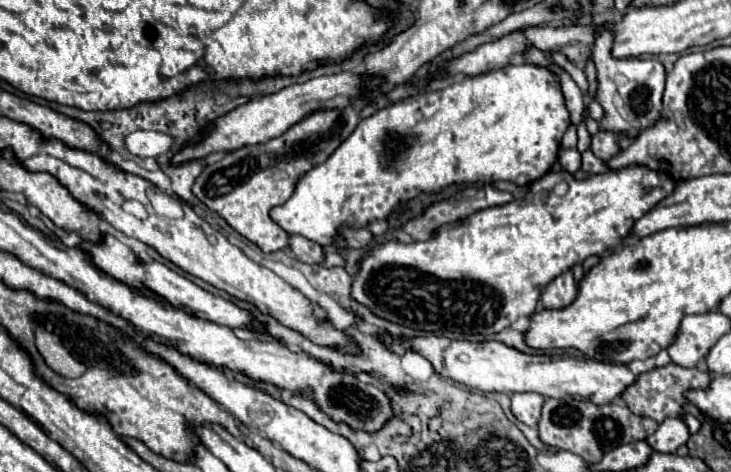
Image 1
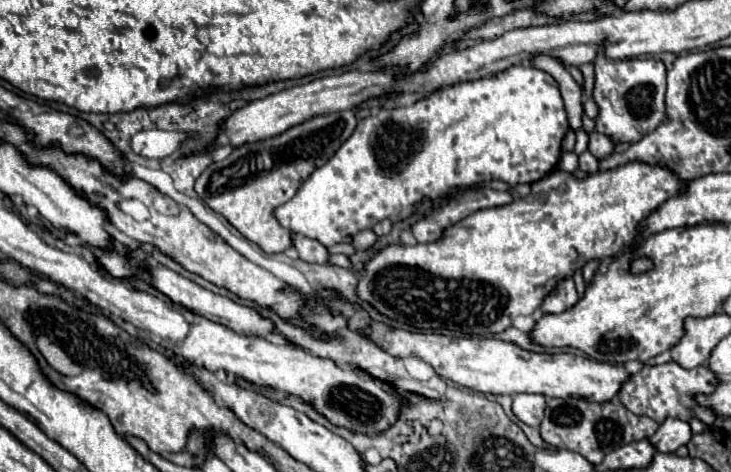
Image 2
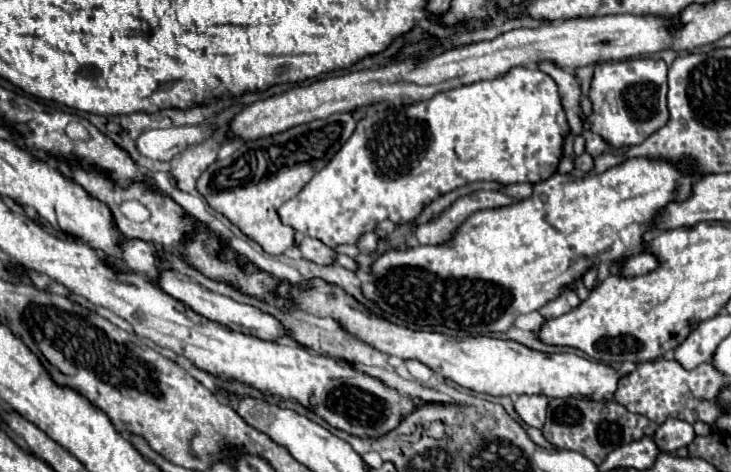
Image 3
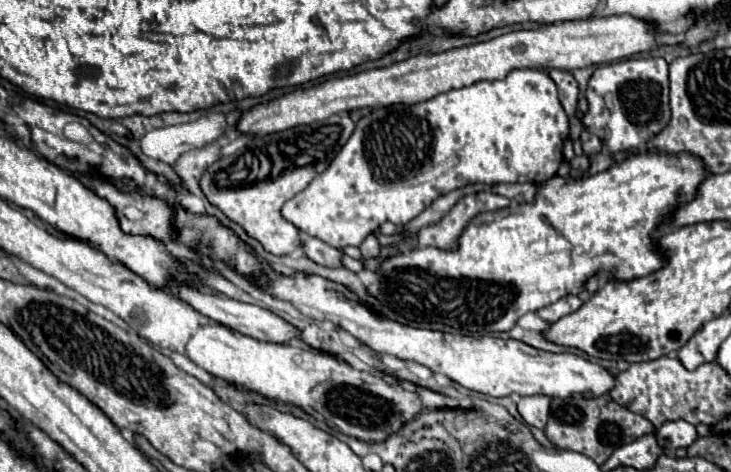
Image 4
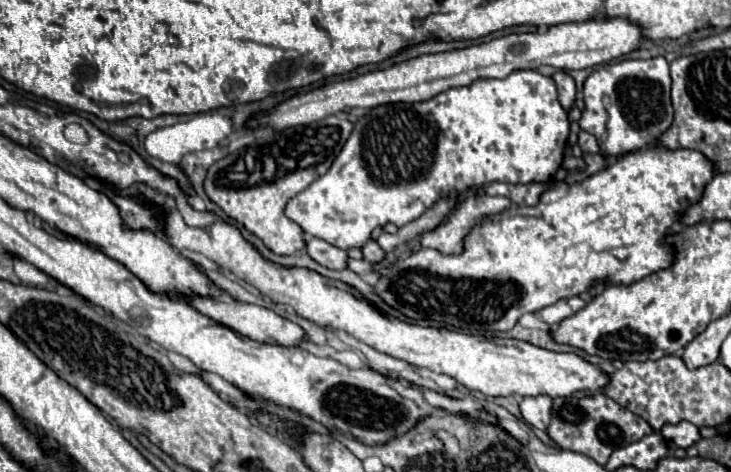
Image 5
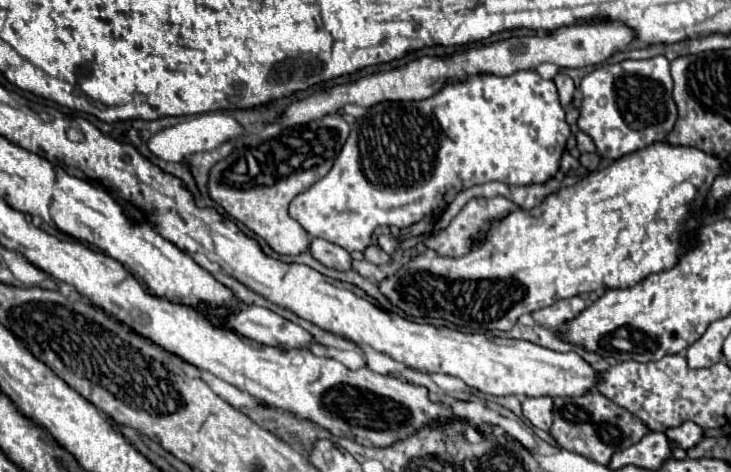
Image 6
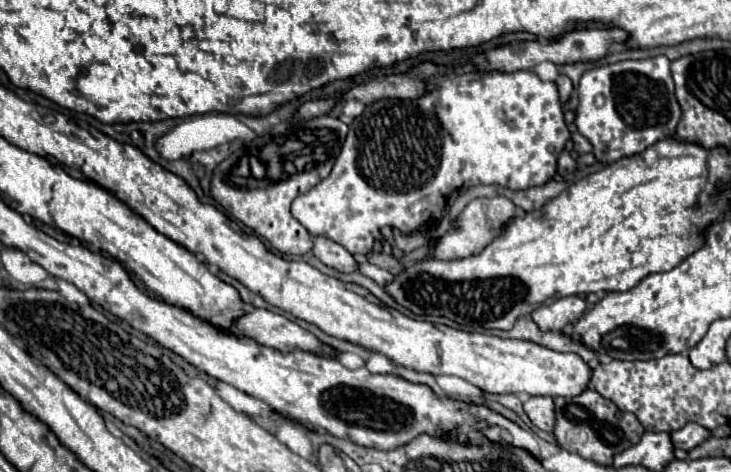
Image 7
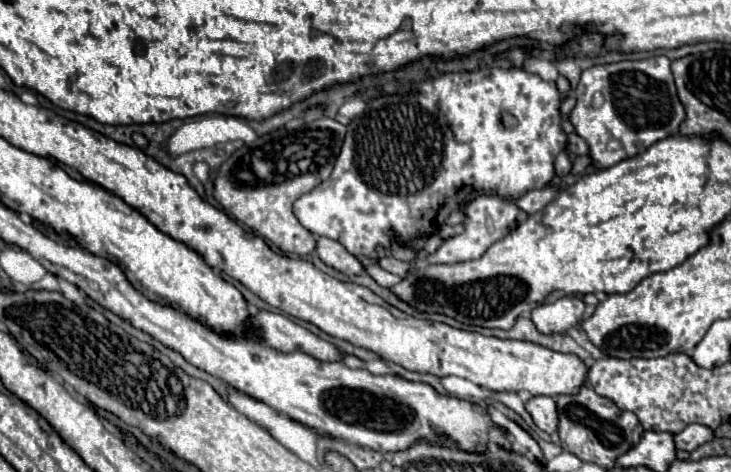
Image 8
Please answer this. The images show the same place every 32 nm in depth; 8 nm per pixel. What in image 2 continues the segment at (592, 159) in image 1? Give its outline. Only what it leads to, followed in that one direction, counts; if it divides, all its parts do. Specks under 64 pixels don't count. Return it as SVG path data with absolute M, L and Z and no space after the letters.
M586 150L584 154L580 154L578 156L578 168L582 170L582 172L598 172L598 160Z

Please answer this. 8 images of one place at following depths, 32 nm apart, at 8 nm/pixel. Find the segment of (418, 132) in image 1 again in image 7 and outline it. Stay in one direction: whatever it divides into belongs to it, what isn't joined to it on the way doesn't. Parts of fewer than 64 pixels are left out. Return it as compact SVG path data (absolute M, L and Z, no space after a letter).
M520 70L520 72L462 72L456 76L444 76L444 80L440 80L440 84L436 84L436 88L432 88L432 92L428 92L428 96L420 96L416 100L396 100L396 98L376 100L376 102L368 104L364 114L354 118L354 122L350 124L346 142L342 146L340 156L336 158L336 164L334 164L330 176L326 180L322 180L320 184L316 184L310 192L298 196L292 202L292 214L312 236L326 236L326 238L342 244L350 254L368 254L374 248L374 242L382 242L380 230L384 226L398 228L402 236L410 236L422 226L434 228L448 214L448 210L450 210L448 206L452 202L450 196L460 192L460 190L468 190L468 188L480 186L480 184L502 186L508 190L526 190L532 186L546 184L556 174L556 160L558 160L560 152L564 150L568 138L570 138L570 134L566 130L566 124L564 124L562 104L560 104L558 88L554 82L544 82L530 70Z

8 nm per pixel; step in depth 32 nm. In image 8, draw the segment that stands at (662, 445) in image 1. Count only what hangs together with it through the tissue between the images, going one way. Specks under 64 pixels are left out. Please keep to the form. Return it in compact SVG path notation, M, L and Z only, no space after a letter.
M690 424L680 434L674 436L676 448L688 450L688 452L696 450L704 442L710 442L712 438L714 438L714 430L710 430L708 426L702 426L702 424Z

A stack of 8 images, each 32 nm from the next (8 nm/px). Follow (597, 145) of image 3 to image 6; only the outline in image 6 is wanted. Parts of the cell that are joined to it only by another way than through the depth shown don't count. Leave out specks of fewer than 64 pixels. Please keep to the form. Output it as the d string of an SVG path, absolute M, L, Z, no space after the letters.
M576 132L576 146L580 152L596 152L596 146L592 142L590 136L586 136L584 132Z

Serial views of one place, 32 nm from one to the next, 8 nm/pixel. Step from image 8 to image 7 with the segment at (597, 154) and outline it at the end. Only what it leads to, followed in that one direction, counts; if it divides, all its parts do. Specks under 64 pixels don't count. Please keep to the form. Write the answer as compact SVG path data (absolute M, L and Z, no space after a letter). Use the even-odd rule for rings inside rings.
M666 56L622 60L616 64L590 68L582 74L578 100L574 124L578 132L588 138L596 160L602 164L612 164L624 156L634 156L636 152L644 152L644 148L654 142L674 136L682 118L682 110L674 94L670 60ZM596 98L602 98L604 102L594 102Z

